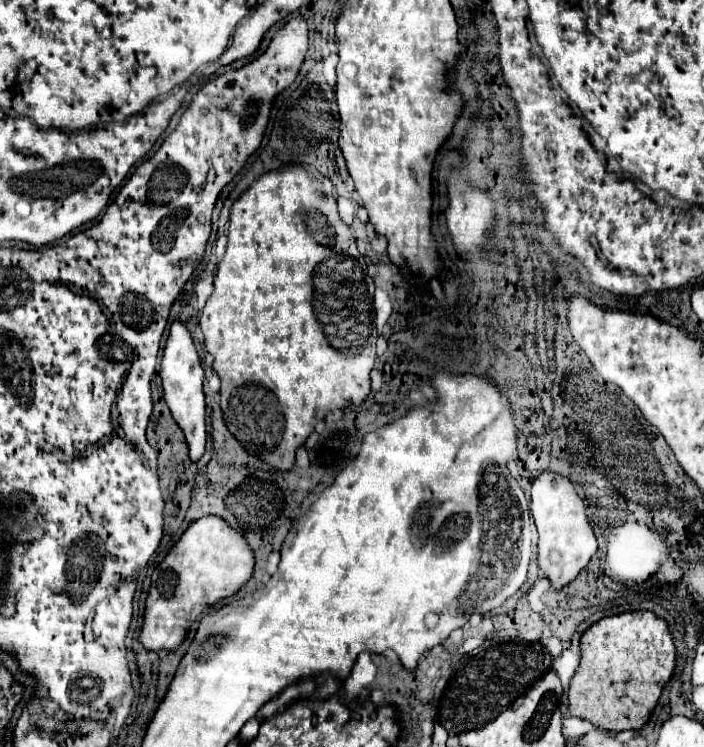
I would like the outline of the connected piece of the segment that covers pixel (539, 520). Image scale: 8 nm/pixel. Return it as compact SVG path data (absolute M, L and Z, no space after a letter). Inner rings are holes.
M540 473L532 483L532 517L538 527L538 567L550 577L552 587L560 589L588 565L598 549L596 535L586 517L584 499L566 477Z

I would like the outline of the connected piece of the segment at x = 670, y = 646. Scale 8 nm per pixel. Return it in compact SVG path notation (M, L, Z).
M652 611L604 617L584 631L580 651L582 659L568 693L570 713L608 731L640 729L676 669L676 645L666 619Z

